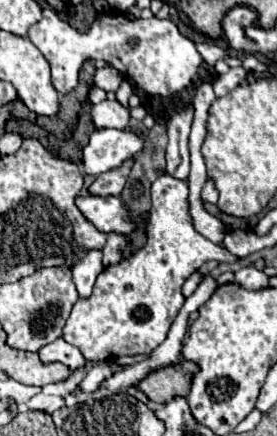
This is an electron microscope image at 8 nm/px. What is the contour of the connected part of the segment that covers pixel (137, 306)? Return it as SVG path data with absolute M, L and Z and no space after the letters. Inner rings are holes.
M167 173L161 175L151 185L151 201L153 207L149 211L149 223L147 223L147 243L129 259L107 267L93 287L93 293L89 299L79 299L71 311L71 317L67 319L67 325L63 327L63 339L71 345L75 345L81 355L85 357L87 365L93 365L97 361L109 361L123 355L139 355L139 353L151 353L155 347L159 347L167 331L177 317L177 311L183 307L185 297L181 295L181 287L187 277L191 277L205 261L215 259L219 263L239 263L241 259L233 253L229 253L223 245L211 243L203 235L199 235L193 229L191 217L189 217L189 203L187 203L187 181L179 181Z

